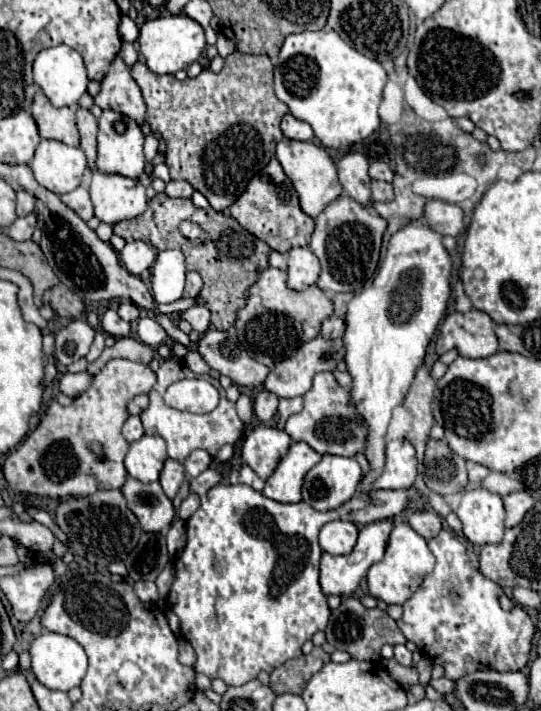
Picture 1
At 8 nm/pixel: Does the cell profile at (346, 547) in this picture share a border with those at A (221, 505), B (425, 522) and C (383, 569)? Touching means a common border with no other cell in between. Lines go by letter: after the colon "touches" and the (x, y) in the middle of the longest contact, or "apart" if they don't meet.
A: touches (332, 521)
B: apart
C: apart

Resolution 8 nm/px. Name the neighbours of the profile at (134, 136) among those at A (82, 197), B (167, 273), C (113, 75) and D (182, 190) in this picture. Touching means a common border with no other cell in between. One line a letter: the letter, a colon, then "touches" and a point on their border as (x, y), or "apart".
A: apart
B: apart
C: touches (124, 115)
D: apart

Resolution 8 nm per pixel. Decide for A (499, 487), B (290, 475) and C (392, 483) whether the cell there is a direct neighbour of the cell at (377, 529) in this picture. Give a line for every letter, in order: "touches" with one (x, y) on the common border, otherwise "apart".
A: apart
B: apart
C: apart

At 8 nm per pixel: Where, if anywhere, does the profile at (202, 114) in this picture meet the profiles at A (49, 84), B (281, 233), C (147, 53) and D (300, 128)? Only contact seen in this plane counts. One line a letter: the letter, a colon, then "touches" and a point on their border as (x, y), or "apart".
A: apart
B: touches (248, 183)
C: touches (154, 71)
D: touches (280, 123)

